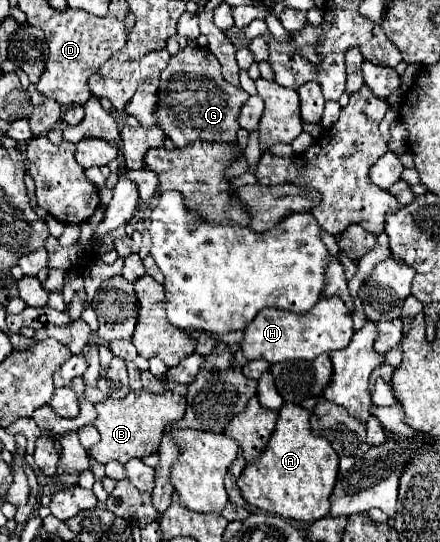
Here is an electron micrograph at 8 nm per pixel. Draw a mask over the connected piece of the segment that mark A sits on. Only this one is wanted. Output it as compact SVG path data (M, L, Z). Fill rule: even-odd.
M285 403L281 407L279 421L263 453L255 461L247 463L241 477L237 479L241 497L249 505L271 515L305 523L323 519L329 513L329 493L333 491L337 479L339 455L323 435L317 437L311 433L309 419L311 413L299 405Z

